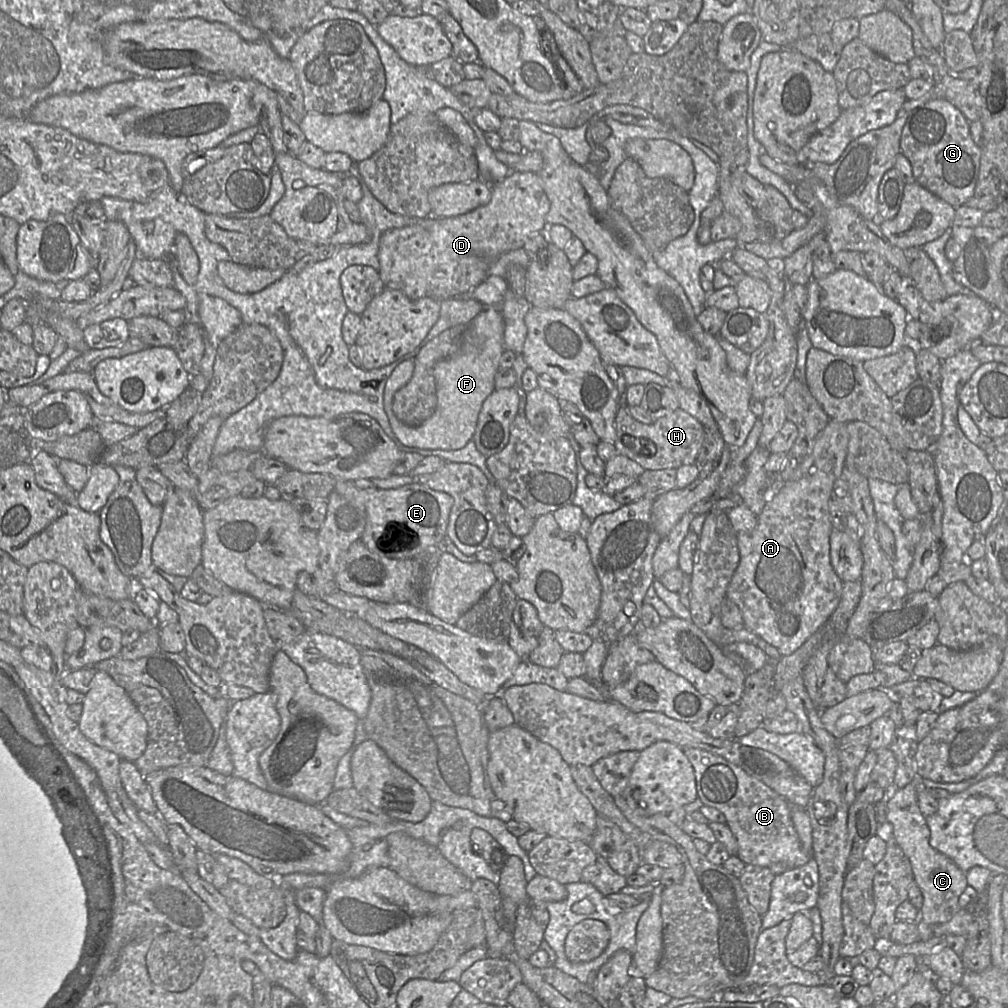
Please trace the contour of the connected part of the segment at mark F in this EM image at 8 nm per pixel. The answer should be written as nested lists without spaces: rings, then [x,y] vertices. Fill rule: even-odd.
[[[485,307],[462,334],[456,354],[438,361],[434,366],[437,406],[433,416],[417,427],[408,427],[394,416],[392,403],[395,393],[411,379],[415,367],[413,359],[397,364],[384,390],[384,410],[399,441],[408,447],[425,450],[458,450],[463,448],[475,432],[478,415],[484,400],[495,389],[495,375],[504,347],[504,319],[499,307]]]

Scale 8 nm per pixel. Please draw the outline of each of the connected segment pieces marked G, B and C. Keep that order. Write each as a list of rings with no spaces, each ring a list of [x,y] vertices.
[[[932,97],[909,112],[901,132],[900,153],[910,161],[915,181],[954,208],[964,205],[974,196],[982,146],[974,142],[970,133],[970,122],[965,115],[948,100]]]
[[[698,748],[682,750],[694,769],[699,800],[725,816],[725,825],[738,843],[737,856],[745,864],[770,867],[781,862],[792,869],[814,857],[813,852],[803,850],[791,819],[790,804],[782,796],[721,756]]]
[[[917,777],[903,788],[893,788],[884,805],[884,821],[888,831],[885,835],[891,837],[908,857],[913,871],[913,880],[923,894],[923,905],[916,923],[921,940],[926,941],[934,936],[933,925],[950,921],[961,909],[959,897],[968,886],[966,872],[930,845],[930,829],[926,817],[917,805]]]

